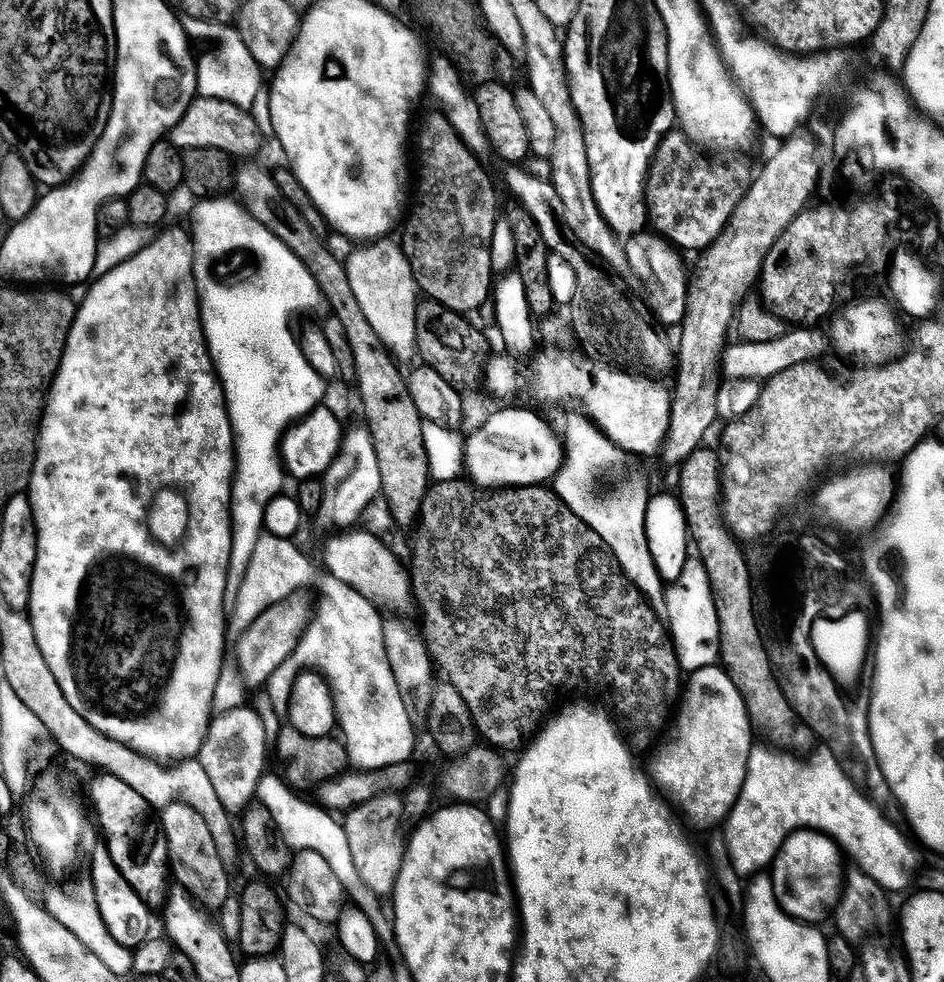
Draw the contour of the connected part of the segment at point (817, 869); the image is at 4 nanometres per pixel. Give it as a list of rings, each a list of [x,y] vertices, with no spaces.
[[[805,830],[796,832],[788,837],[788,841],[780,848],[780,854],[774,861],[774,869],[771,873],[773,888],[776,891],[776,899],[780,902],[796,900],[801,896],[804,904],[796,904],[790,909],[791,915],[800,922],[816,922],[820,916],[820,907],[823,906],[823,896],[828,896],[830,905],[836,906],[841,897],[845,885],[846,865],[840,861],[841,849],[831,836],[823,834],[820,830]]]

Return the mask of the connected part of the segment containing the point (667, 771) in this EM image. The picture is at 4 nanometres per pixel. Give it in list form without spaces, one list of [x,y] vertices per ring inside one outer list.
[[[707,664],[703,668],[697,668],[689,675],[687,679],[682,697],[684,700],[678,714],[678,718],[674,724],[674,730],[669,734],[668,738],[670,742],[661,746],[660,750],[655,754],[654,758],[650,762],[650,768],[648,767],[648,775],[650,778],[651,786],[654,792],[654,798],[668,808],[668,814],[670,814],[670,820],[674,822],[675,826],[678,826],[682,831],[687,832],[688,835],[697,835],[696,832],[704,832],[716,824],[716,818],[723,819],[730,813],[733,803],[735,803],[737,797],[741,792],[742,786],[745,784],[745,778],[748,777],[748,762],[749,756],[752,753],[754,747],[754,729],[752,727],[751,713],[749,705],[745,700],[741,698],[741,692],[737,690],[735,682],[728,676],[727,671],[721,666],[713,666],[713,664]]]

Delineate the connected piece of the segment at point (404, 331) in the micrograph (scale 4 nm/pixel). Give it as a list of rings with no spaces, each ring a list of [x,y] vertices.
[[[392,240],[373,241],[345,259],[347,277],[366,320],[387,346],[397,363],[405,364],[416,354],[418,298],[420,291],[403,247]]]

